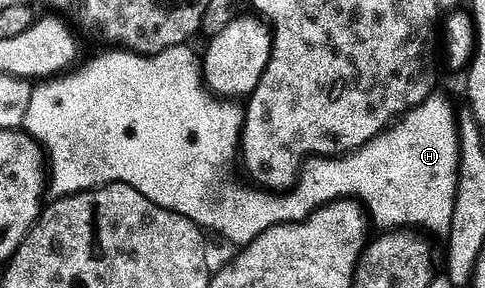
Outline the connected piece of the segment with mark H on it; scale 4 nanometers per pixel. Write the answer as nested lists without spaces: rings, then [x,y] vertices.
[[[190,44],[178,45],[172,49],[166,49],[160,53],[150,55],[140,55],[126,51],[107,51],[111,53],[105,54],[104,57],[95,57],[88,65],[80,64],[78,68],[68,72],[66,75],[44,80],[42,83],[34,86],[33,99],[29,103],[29,115],[25,115],[23,129],[35,142],[42,145],[49,154],[49,189],[50,192],[55,192],[54,196],[56,198],[68,197],[74,193],[87,193],[90,189],[99,188],[100,185],[125,183],[129,187],[141,191],[141,195],[145,195],[145,199],[149,199],[169,211],[185,215],[190,221],[197,222],[204,230],[210,231],[212,229],[213,232],[220,233],[225,240],[232,241],[236,247],[253,243],[253,239],[257,239],[262,233],[269,231],[269,227],[288,225],[294,221],[304,221],[309,219],[309,215],[313,215],[321,206],[328,205],[330,201],[341,201],[344,199],[354,199],[360,202],[369,218],[370,224],[374,228],[376,225],[376,230],[379,231],[410,229],[422,231],[427,235],[436,233],[440,239],[446,238],[450,234],[455,200],[457,199],[457,187],[459,186],[459,122],[457,120],[457,112],[455,113],[454,107],[451,106],[450,99],[439,97],[440,95],[433,95],[429,99],[425,99],[425,103],[421,103],[415,109],[410,109],[407,113],[404,113],[390,129],[386,129],[385,132],[374,137],[367,145],[363,145],[360,149],[355,150],[354,153],[349,153],[342,157],[311,158],[300,169],[299,180],[295,182],[289,195],[280,195],[275,191],[260,191],[255,187],[250,187],[251,189],[227,189],[223,193],[223,198],[215,205],[215,201],[211,196],[214,195],[215,184],[218,183],[219,176],[223,173],[223,164],[234,153],[236,156],[241,149],[245,109],[242,104],[236,103],[234,100],[216,99],[212,96],[204,84],[200,58],[197,55],[195,58],[195,53],[191,48]]]

